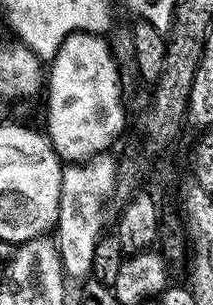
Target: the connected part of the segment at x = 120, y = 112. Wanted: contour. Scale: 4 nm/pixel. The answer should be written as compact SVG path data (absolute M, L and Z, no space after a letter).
M97 32L69 34L59 52L47 66L47 94L49 103L45 106L45 126L49 143L62 163L85 162L96 154L106 153L117 134L125 130L125 102L121 99L121 74L117 71L118 55L108 37L100 38Z

